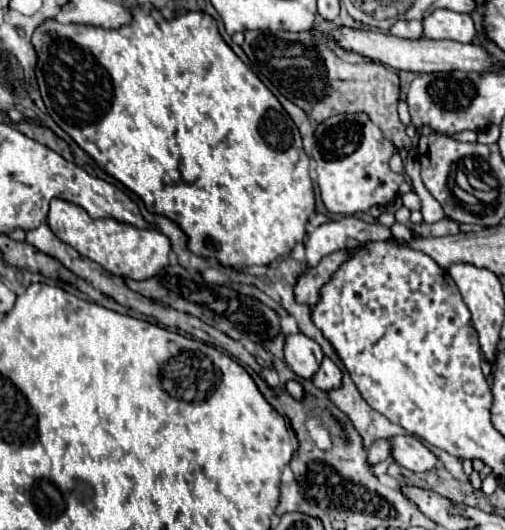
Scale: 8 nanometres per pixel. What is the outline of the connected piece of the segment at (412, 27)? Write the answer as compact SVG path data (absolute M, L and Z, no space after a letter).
M398 21L390 29L390 33L396 37L402 37L402 39L422 39L424 27L422 27L422 21Z

